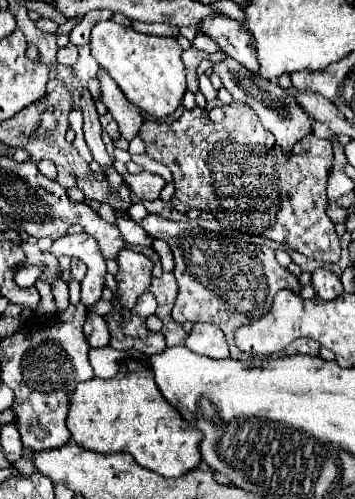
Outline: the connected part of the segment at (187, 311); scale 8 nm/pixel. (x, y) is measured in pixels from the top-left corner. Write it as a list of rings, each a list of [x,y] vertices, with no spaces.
[[[148,214],[138,224],[152,238],[162,238],[164,242],[168,242],[168,246],[174,252],[174,258],[176,258],[174,274],[176,274],[176,280],[178,280],[178,298],[176,298],[176,304],[174,304],[174,310],[172,310],[174,320],[178,324],[184,324],[184,322],[190,320],[190,322],[212,322],[212,324],[220,326],[224,336],[226,336],[226,342],[230,346],[230,356],[234,360],[238,358],[238,348],[234,346],[234,330],[238,326],[244,326],[244,324],[250,324],[250,322],[258,320],[262,314],[266,314],[272,308],[272,298],[276,296],[278,290],[292,288],[294,292],[300,292],[298,278],[276,262],[274,250],[268,248],[268,246],[256,246],[256,244],[248,244],[248,242],[224,240],[222,234],[208,232],[208,230],[200,228],[194,220],[170,222],[170,220],[164,220],[158,214]]]

